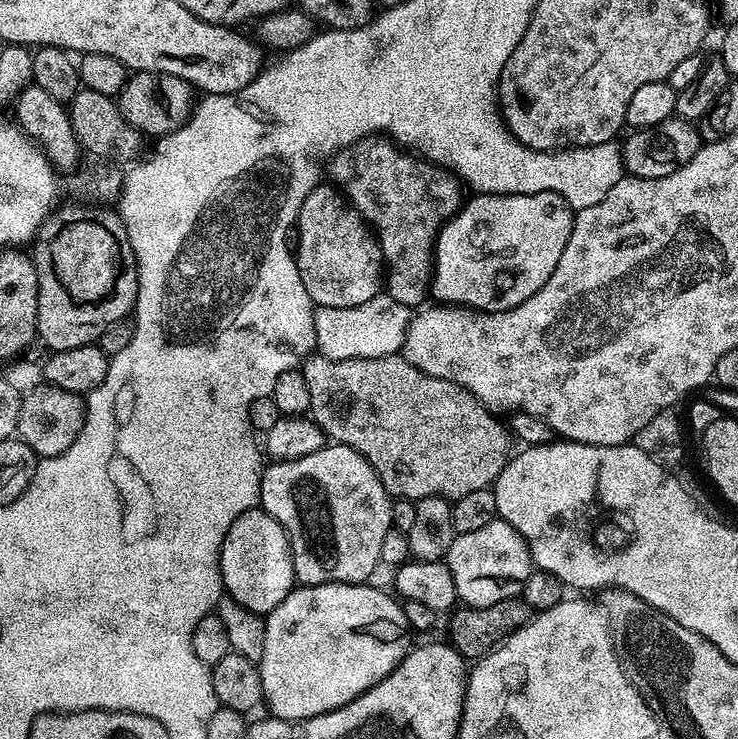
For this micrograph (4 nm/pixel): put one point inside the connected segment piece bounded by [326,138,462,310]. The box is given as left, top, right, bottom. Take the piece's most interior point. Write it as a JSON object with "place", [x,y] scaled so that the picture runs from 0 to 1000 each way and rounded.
{"place":[550,271]}

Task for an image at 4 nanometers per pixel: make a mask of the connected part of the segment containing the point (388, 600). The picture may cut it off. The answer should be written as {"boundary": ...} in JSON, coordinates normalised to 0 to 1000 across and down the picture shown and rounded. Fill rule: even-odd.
{"boundary":[[[503,789],[492,790],[413,790],[397,794],[396,801],[377,819],[370,828],[362,829],[359,838],[359,873],[355,876],[354,890],[350,894],[352,916],[355,917],[355,934],[358,947],[370,970],[377,974],[392,977],[405,977],[419,974],[427,969],[440,969],[443,963],[450,963],[454,958],[462,958],[480,945],[485,945],[496,934],[501,934],[514,920],[522,920],[535,904],[547,894],[549,888],[556,881],[553,871],[553,858],[556,848],[550,839],[550,831],[543,823],[543,813],[535,805],[524,806],[515,796],[503,796]]]}

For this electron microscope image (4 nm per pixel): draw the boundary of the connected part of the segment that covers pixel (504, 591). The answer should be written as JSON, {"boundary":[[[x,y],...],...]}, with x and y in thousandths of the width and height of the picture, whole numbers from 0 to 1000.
{"boundary":[[[676,701],[667,704],[664,712],[637,717],[637,723],[618,724],[604,762],[610,777],[615,777],[619,808],[636,823],[669,820],[669,815],[703,808],[713,782],[724,771],[721,751],[710,729]]]}

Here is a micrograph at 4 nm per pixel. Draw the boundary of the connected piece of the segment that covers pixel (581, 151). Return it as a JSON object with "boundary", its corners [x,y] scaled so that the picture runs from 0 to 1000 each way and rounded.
{"boundary":[[[835,192],[729,207],[729,257],[756,263],[778,284],[816,273],[847,237],[846,207]]]}

